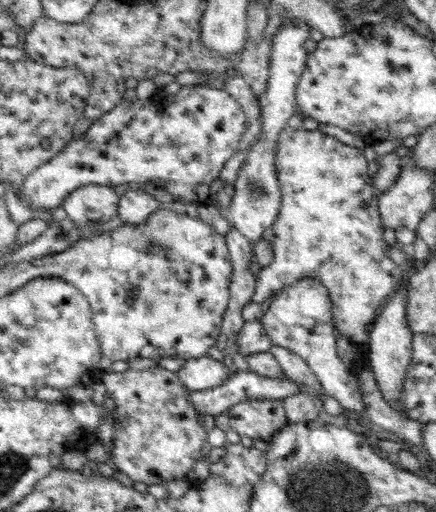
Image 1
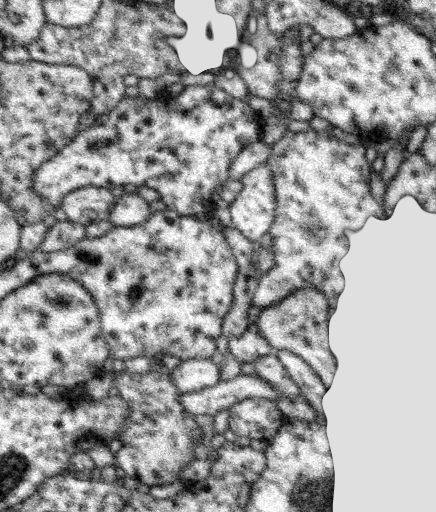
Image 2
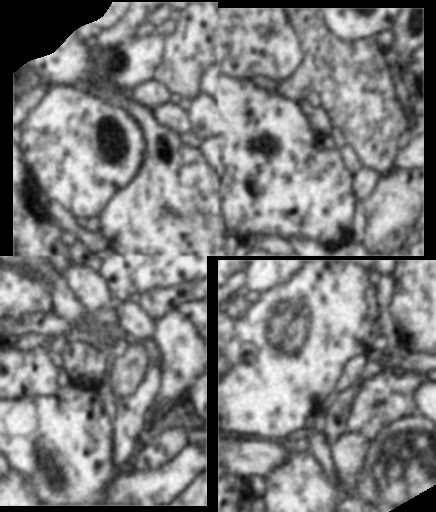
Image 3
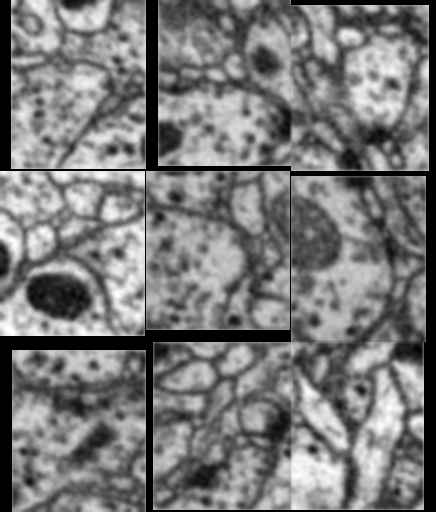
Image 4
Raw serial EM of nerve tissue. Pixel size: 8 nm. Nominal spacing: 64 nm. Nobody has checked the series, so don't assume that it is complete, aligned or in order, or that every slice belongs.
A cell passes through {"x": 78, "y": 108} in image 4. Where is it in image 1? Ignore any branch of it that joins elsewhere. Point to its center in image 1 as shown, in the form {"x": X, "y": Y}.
{"x": 26, "y": 93}

